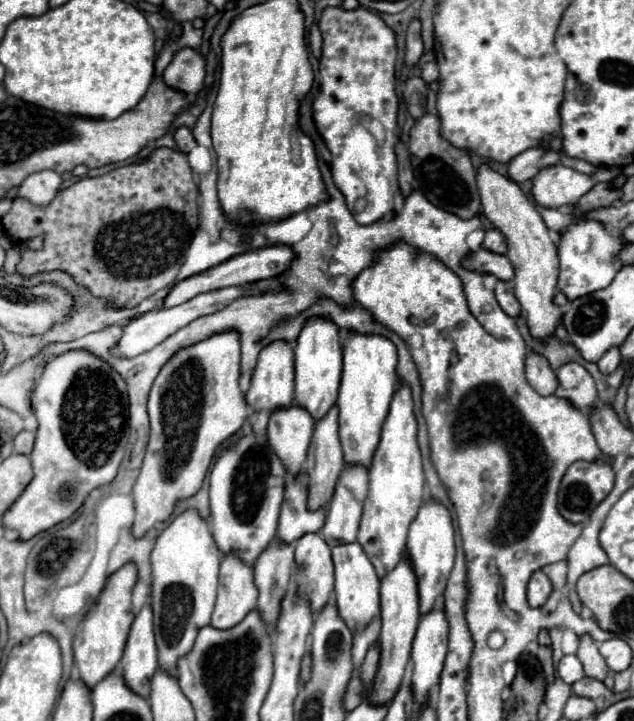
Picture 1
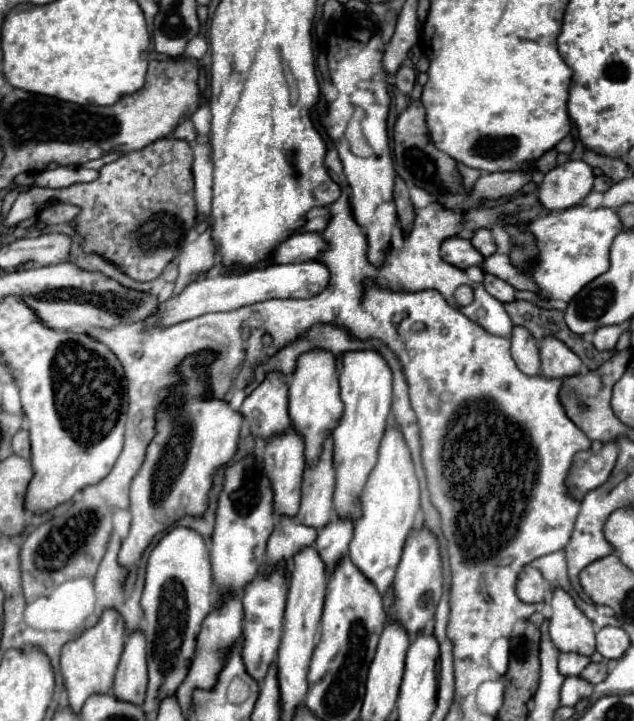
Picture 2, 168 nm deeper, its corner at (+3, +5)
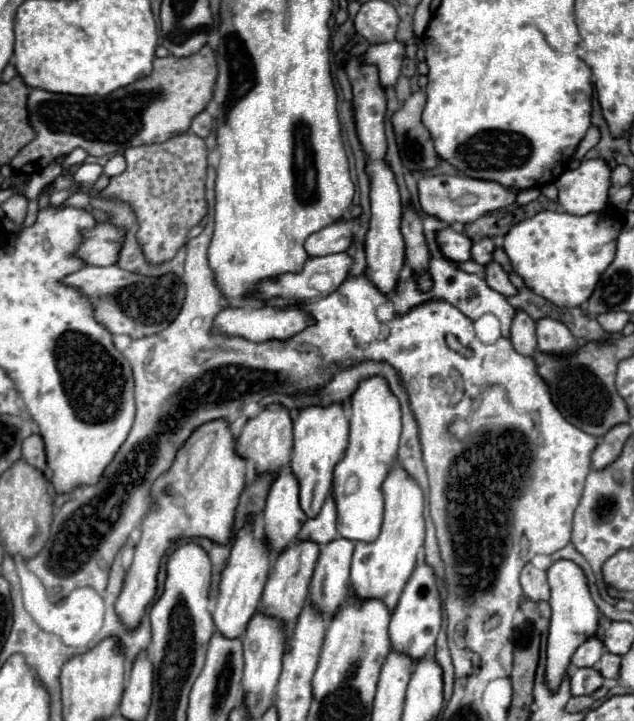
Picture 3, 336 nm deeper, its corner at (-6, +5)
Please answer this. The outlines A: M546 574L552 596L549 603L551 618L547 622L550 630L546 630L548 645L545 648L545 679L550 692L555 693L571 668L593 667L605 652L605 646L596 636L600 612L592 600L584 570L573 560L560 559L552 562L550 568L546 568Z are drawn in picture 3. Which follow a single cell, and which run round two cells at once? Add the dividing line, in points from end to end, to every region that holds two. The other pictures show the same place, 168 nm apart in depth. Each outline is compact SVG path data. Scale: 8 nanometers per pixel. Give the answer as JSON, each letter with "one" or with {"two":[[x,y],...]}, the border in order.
{"A":{"two":[[595,635],[590,635],[573,652],[570,659],[571,667]]}}

